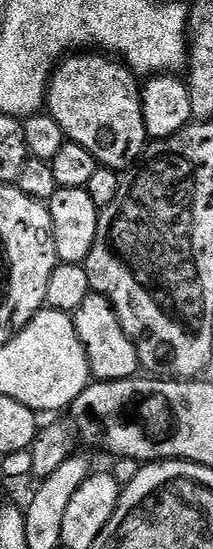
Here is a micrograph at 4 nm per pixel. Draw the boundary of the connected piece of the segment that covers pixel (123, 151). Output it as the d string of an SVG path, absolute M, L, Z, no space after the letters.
M73 53L62 59L49 81L47 111L59 121L68 142L83 145L110 171L128 172L145 154L149 134L143 121L138 76L108 54Z

